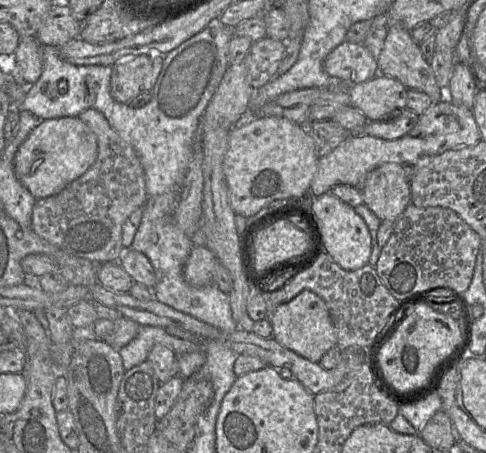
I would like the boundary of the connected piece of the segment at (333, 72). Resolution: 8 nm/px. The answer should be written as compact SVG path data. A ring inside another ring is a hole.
M346 40L325 57L323 69L335 81L341 81L342 87L349 87L349 89L354 84L364 82L379 74L377 62L369 49L363 43L351 43Z

